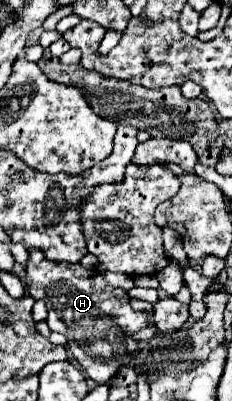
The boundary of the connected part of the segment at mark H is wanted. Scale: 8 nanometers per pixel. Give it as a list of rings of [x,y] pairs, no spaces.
[[[29,249],[29,261],[25,265],[25,271],[27,271],[27,277],[25,277],[27,293],[33,299],[43,299],[45,305],[47,305],[49,329],[59,331],[67,337],[67,349],[71,351],[71,355],[79,361],[79,365],[87,371],[87,375],[95,383],[107,385],[109,379],[119,373],[123,353],[129,355],[129,353],[137,351],[139,343],[133,335],[137,331],[149,327],[149,313],[147,311],[133,311],[129,307],[129,303],[125,301],[125,291],[123,289],[111,287],[99,271],[89,271],[81,263],[53,263],[53,261],[45,259],[43,251]]]

